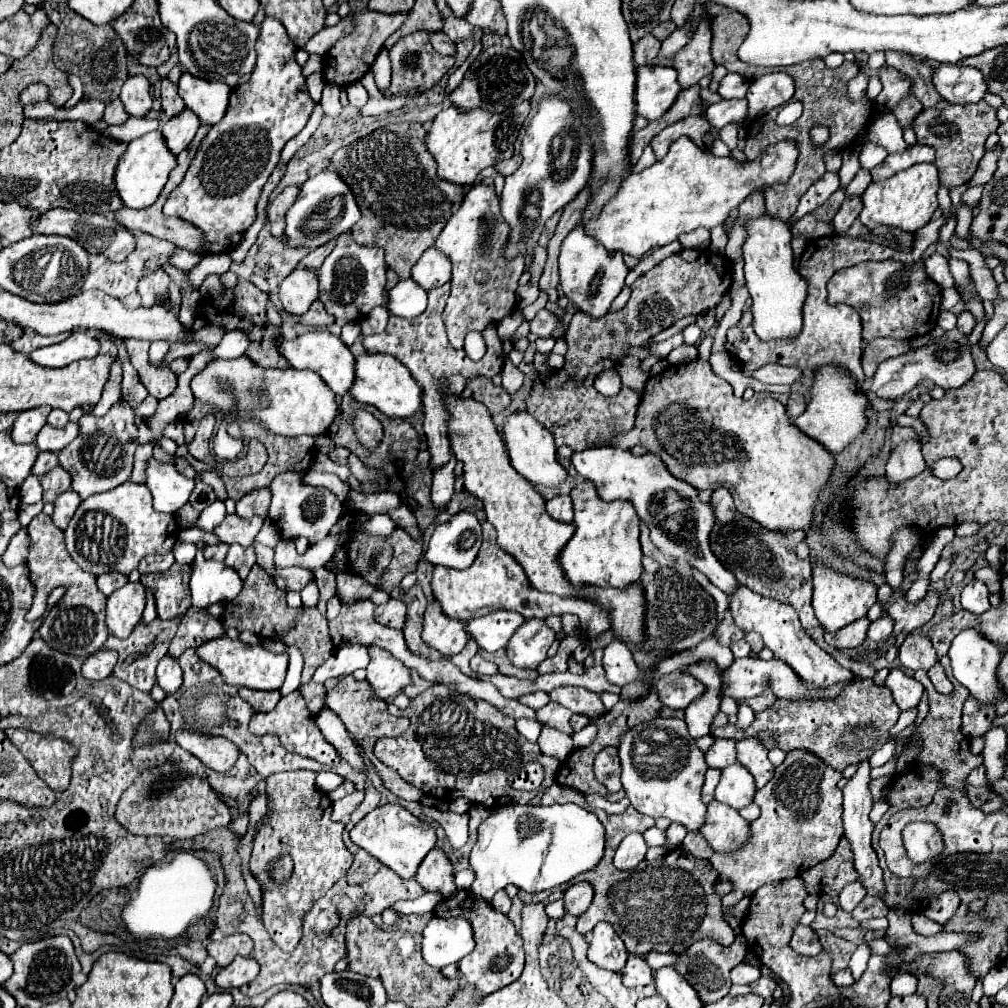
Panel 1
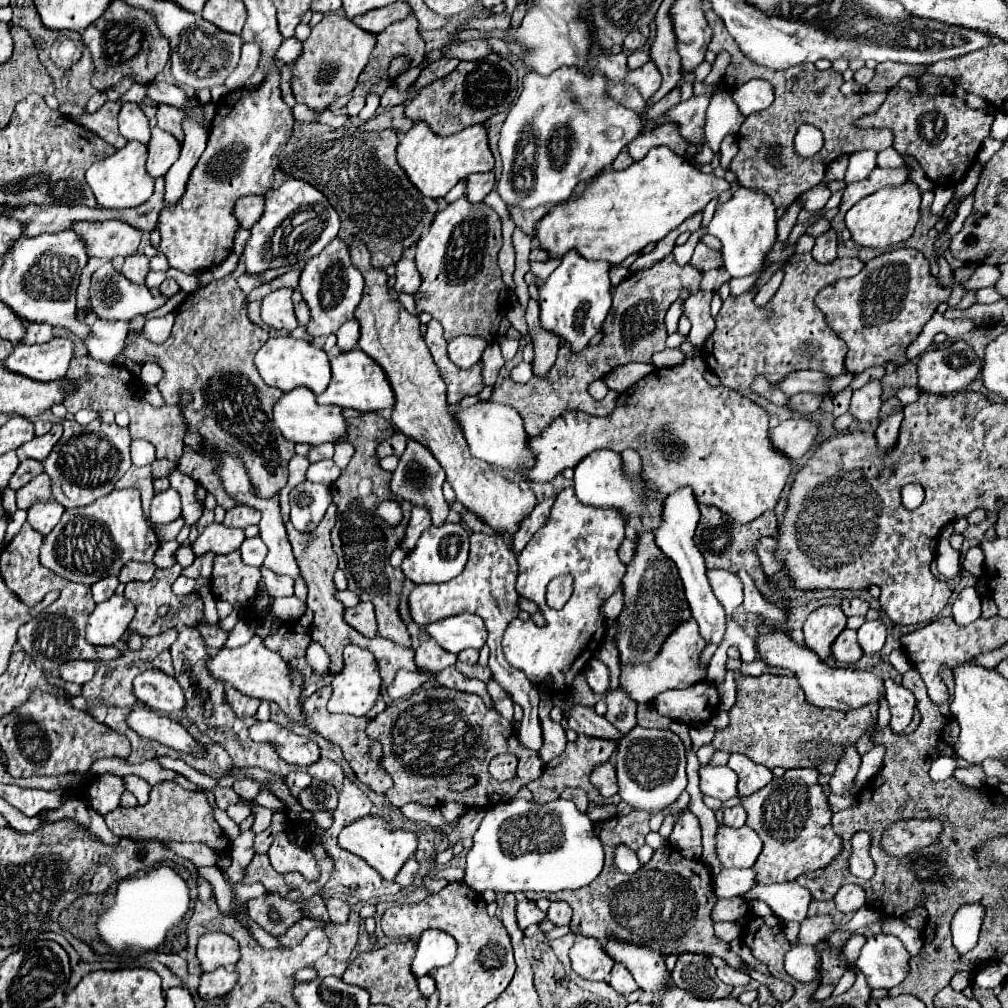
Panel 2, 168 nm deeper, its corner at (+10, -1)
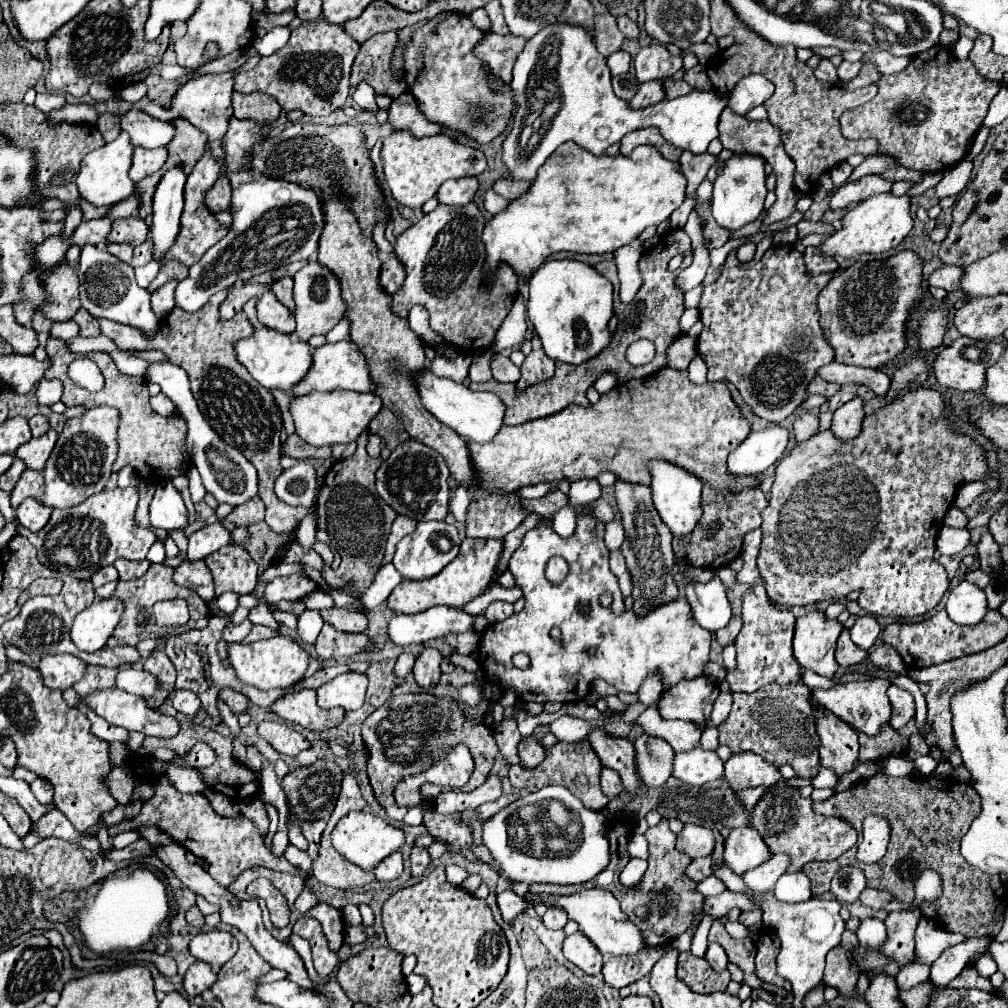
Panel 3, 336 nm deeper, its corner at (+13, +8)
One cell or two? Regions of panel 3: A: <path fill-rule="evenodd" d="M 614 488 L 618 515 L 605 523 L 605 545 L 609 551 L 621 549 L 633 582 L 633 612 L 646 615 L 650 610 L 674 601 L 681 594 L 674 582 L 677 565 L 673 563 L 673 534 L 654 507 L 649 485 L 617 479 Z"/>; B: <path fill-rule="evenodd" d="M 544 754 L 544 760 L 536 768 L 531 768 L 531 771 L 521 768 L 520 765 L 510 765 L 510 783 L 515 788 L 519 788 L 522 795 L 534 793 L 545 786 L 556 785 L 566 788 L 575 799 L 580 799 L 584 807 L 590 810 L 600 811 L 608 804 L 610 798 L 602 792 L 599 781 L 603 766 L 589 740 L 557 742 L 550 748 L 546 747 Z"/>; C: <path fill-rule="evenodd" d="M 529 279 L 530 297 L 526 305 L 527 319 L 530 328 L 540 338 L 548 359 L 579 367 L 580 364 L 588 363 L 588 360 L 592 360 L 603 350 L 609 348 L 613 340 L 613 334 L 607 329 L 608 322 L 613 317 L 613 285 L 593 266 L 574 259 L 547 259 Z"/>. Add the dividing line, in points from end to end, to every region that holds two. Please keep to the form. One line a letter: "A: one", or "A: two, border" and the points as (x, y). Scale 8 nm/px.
A: two, border (617, 515), (620, 517), (624, 531), (623, 541), (620, 545), (621, 548)
B: one
C: one

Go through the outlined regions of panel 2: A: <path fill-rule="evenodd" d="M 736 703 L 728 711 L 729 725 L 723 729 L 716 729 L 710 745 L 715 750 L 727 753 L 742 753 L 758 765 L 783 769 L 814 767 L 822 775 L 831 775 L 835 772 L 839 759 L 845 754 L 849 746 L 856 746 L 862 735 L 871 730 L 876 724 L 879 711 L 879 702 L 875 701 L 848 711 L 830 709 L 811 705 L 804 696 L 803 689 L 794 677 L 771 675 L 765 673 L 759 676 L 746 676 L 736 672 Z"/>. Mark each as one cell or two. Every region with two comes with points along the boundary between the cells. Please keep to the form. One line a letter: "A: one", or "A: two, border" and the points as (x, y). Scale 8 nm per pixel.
A: one

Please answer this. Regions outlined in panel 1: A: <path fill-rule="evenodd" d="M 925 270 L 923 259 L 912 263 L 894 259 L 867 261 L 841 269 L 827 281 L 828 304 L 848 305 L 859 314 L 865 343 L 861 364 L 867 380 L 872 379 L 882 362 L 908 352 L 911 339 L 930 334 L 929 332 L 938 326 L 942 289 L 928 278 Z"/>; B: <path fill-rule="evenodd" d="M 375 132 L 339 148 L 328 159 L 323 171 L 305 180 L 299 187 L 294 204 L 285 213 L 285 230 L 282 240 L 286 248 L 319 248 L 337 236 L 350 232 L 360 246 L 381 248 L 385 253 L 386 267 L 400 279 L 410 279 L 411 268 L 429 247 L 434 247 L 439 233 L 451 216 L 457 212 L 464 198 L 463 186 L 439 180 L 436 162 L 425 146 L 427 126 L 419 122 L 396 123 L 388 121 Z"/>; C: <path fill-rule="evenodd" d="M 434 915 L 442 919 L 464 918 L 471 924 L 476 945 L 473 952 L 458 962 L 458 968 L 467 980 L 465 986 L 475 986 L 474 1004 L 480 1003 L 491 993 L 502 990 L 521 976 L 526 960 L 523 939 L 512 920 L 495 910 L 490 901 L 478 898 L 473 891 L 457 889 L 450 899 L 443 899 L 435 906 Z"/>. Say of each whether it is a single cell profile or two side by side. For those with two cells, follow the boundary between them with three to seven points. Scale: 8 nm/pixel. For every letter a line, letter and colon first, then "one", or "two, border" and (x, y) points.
A: two, border (910, 339), (882, 336), (874, 337), (865, 344)
B: two, border (325, 169), (333, 170), (340, 177), (356, 201), (360, 216), (350, 231)
C: one

